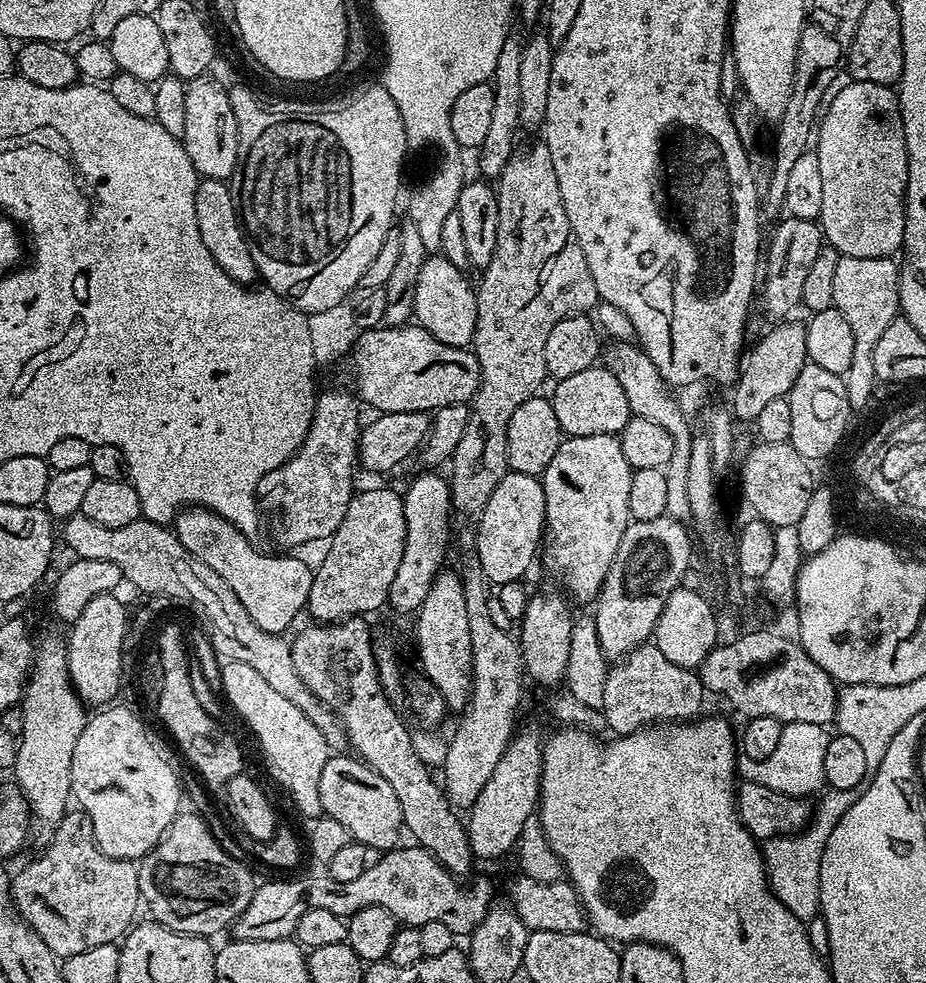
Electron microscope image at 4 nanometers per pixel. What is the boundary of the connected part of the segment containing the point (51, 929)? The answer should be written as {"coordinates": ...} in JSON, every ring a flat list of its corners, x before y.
{"coordinates":[[83,810,65,812,54,830,52,840,43,845,41,852,44,853,37,860,30,861,17,876,15,873,11,877,12,902,27,924,44,924,42,935,53,954,63,958,70,954,82,954,82,950,91,950,93,946,123,941,137,919,136,907,141,907,142,904,138,886,139,867,131,860,110,858,96,845,92,823]]}

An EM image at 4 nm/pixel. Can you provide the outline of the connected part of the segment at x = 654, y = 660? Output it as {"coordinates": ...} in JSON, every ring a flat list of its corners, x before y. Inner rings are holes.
{"coordinates":[[655,642,639,644,619,662,613,663,606,678,606,691,602,697,602,715,613,728,616,736,629,736,639,728,647,728,657,722,687,722,701,715,700,707,704,704,706,689,699,675,693,669,674,666]]}

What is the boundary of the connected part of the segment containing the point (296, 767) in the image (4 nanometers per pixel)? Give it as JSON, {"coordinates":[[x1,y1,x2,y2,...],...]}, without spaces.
{"coordinates":[[226,660,219,666,221,667,219,687,222,689,223,699,227,701,230,708,232,703,233,710,244,719,245,726,256,735,269,774,288,791,293,806,305,816,305,821,311,822,324,815,322,798,318,795,318,781,322,779,322,770,328,761,330,749,322,730,318,730,318,726,314,726,314,722,310,722,310,718,306,718,306,714,302,714,302,710,298,710,298,706,294,706,290,698,282,698,282,694,276,693,262,679,262,674,257,674,252,667,246,666,246,662]]}

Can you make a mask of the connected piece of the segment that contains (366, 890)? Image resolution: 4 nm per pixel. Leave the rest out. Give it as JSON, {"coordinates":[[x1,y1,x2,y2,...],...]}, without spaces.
{"coordinates":[[397,846,373,859,368,869,351,882,334,882,326,874,300,876,297,880,272,880,255,889,250,906,242,910,230,932,235,939,286,940,295,933,298,918,306,910,330,910,345,918,352,916,366,906,382,906,394,914,404,926,419,926,426,922,442,922,450,926,453,937,467,937,486,918,488,909,493,907,492,884,488,880,476,880,467,888,464,882,452,875,419,846,404,848]]}

